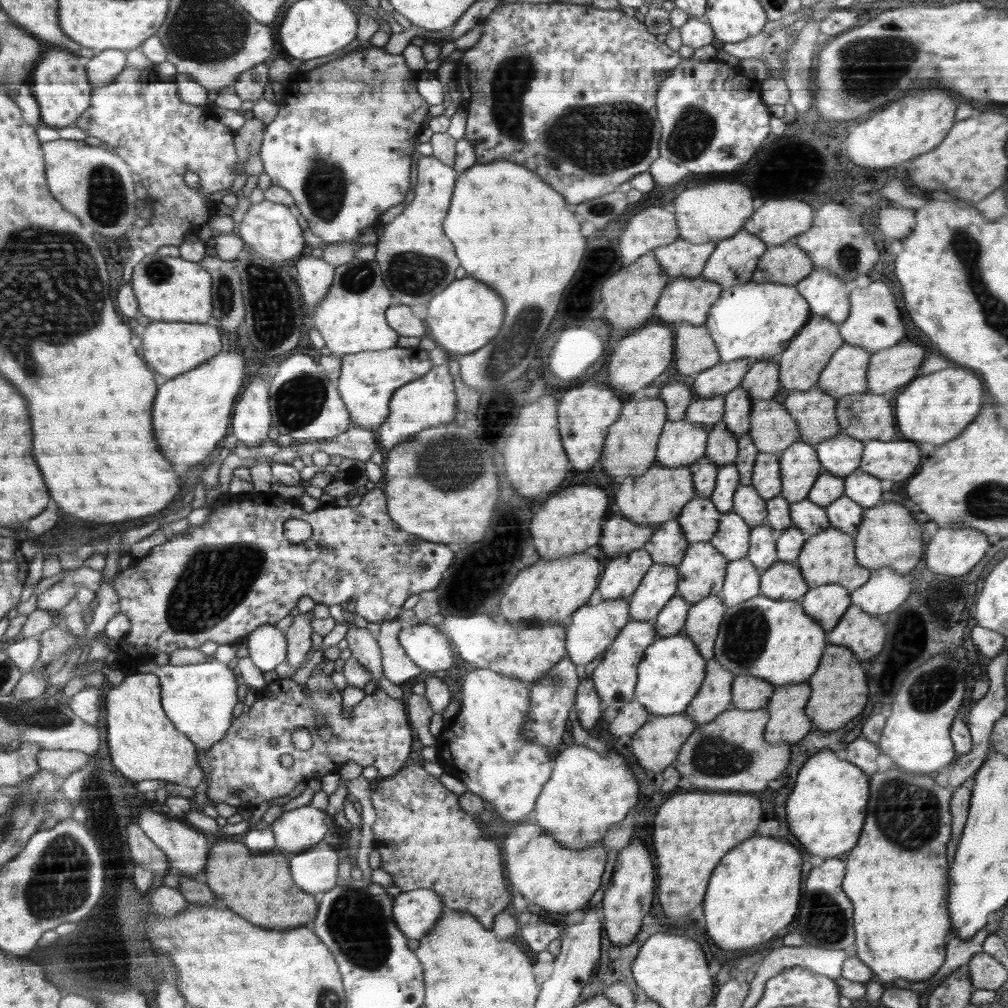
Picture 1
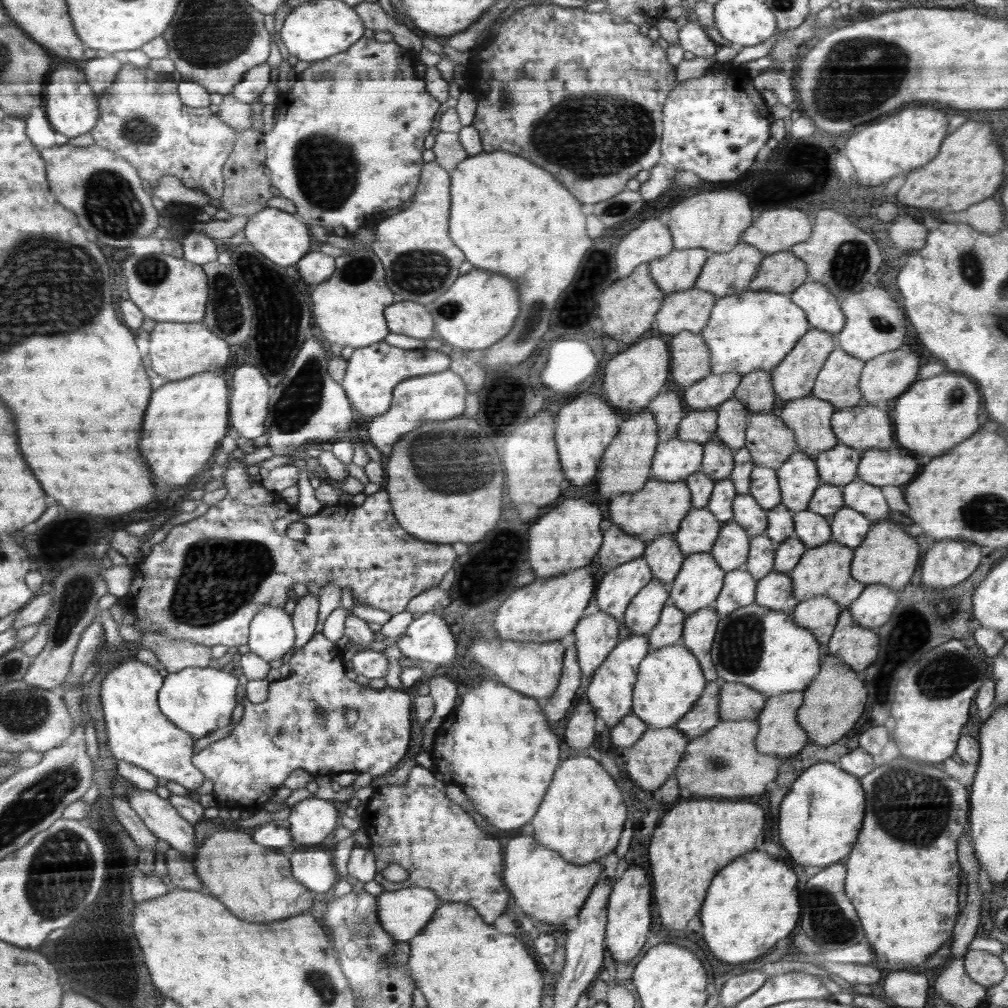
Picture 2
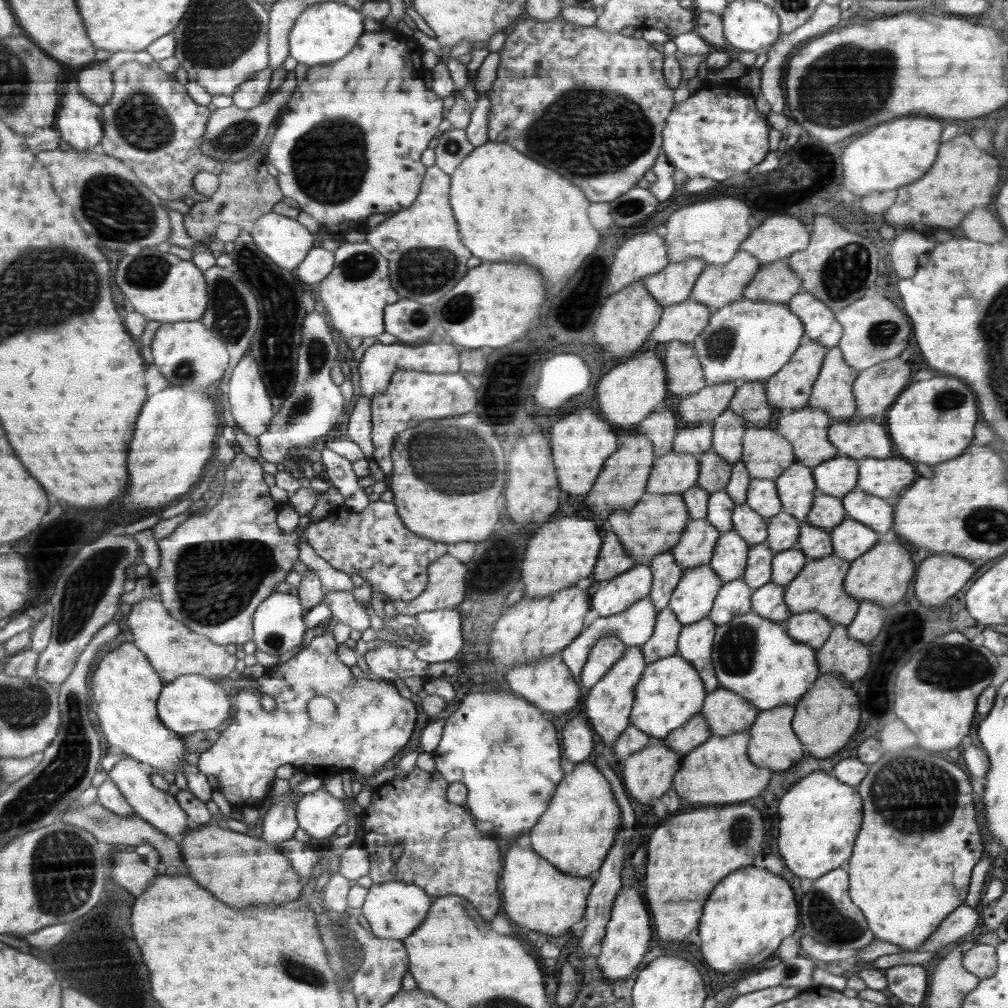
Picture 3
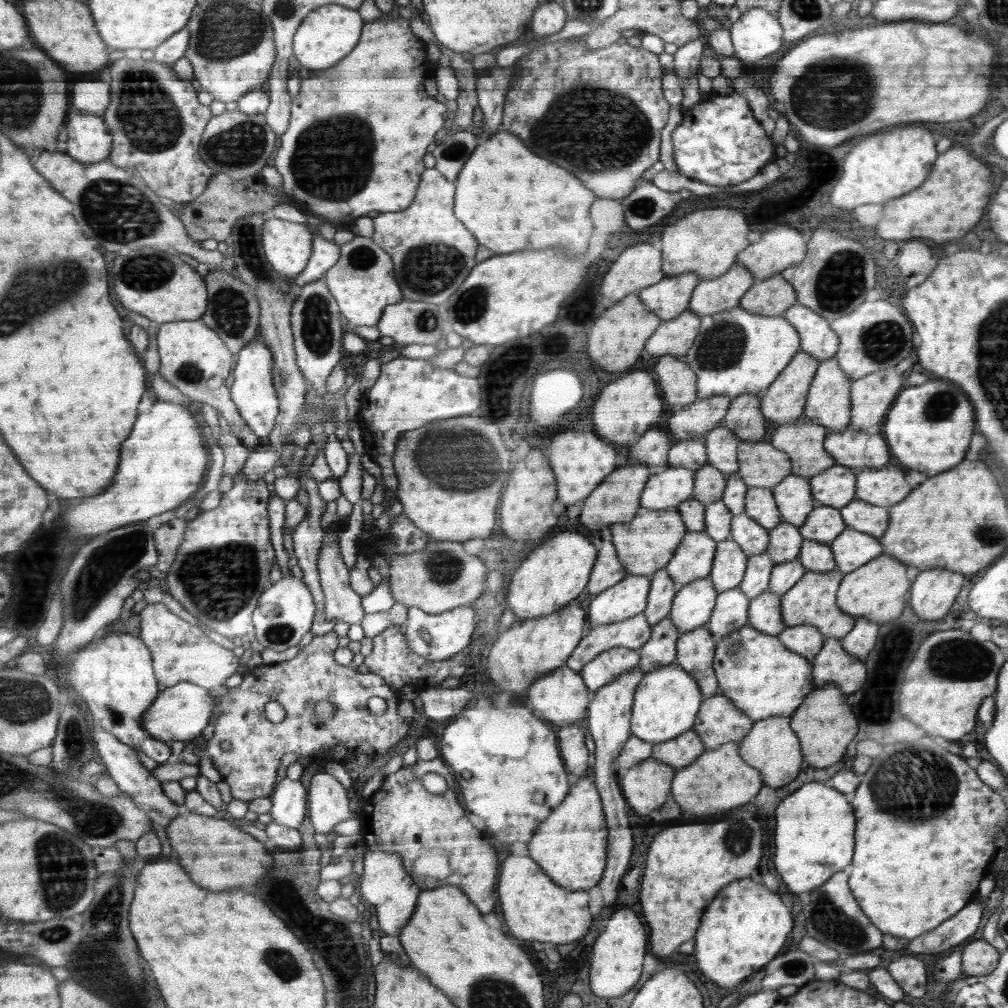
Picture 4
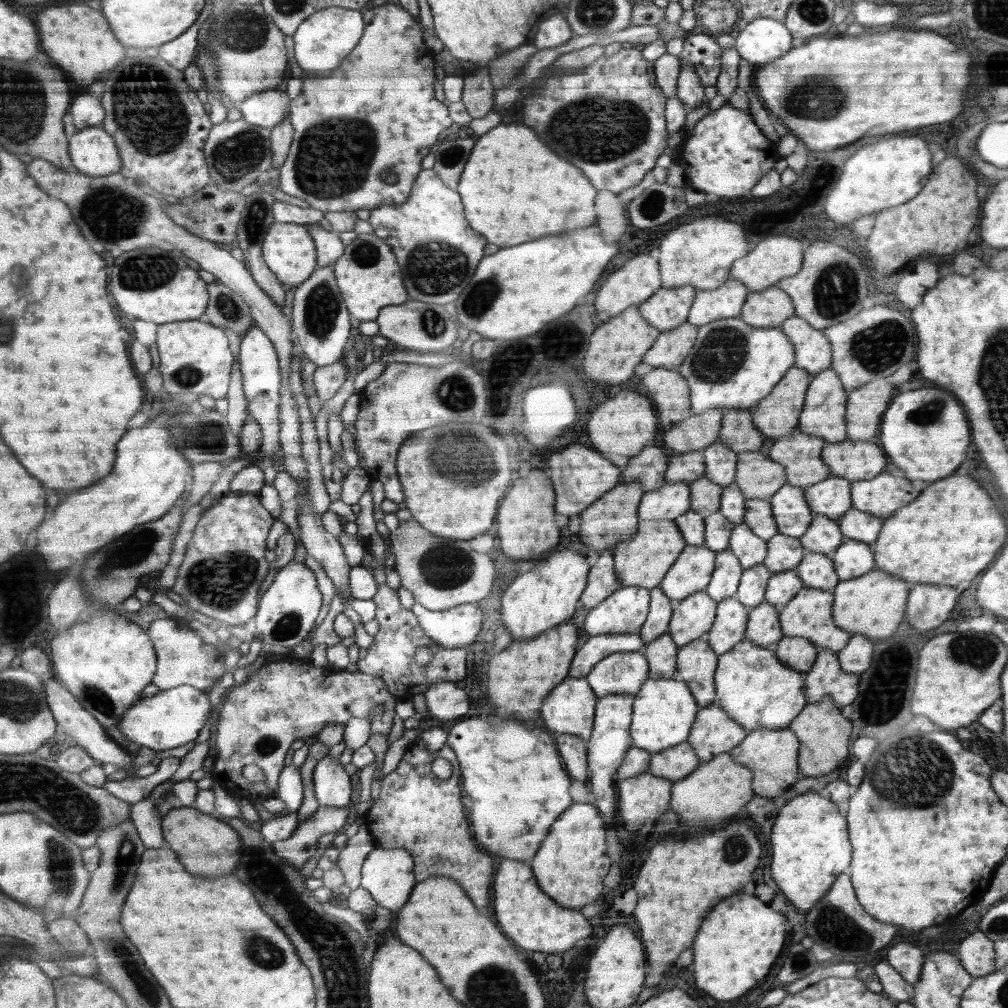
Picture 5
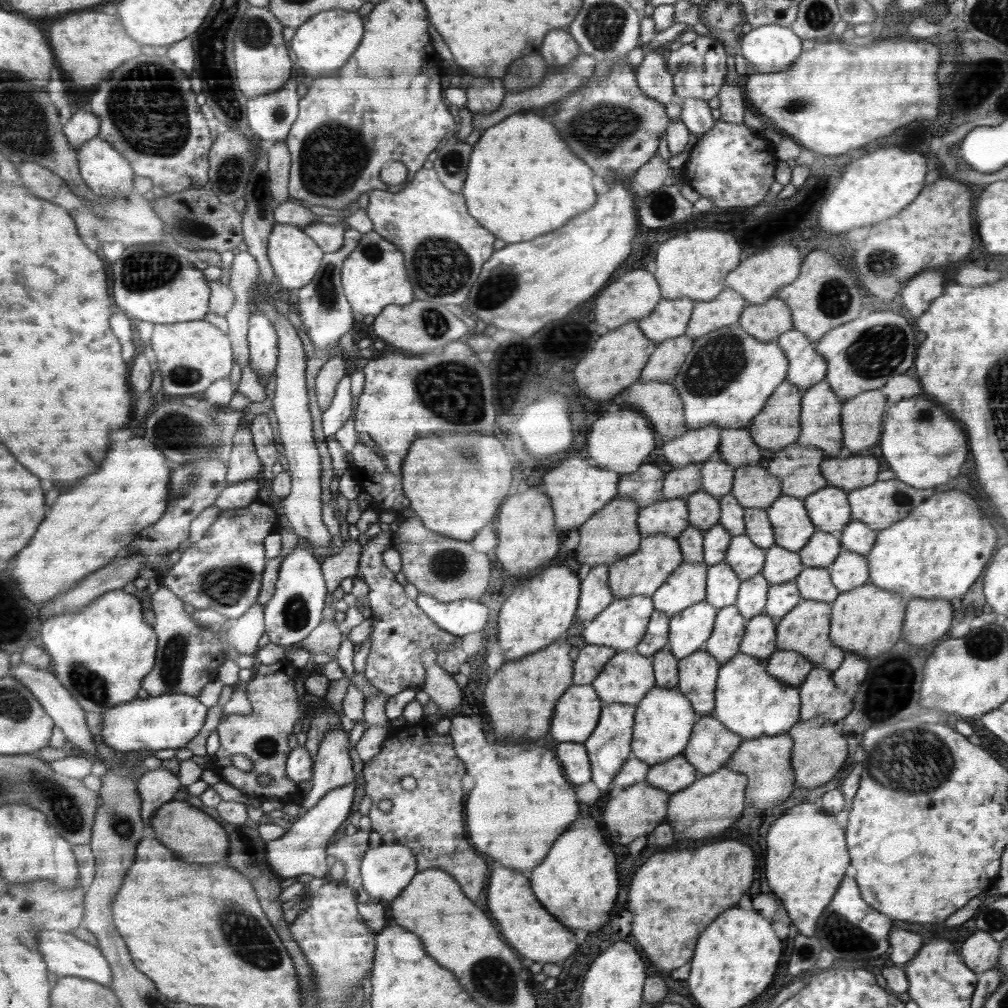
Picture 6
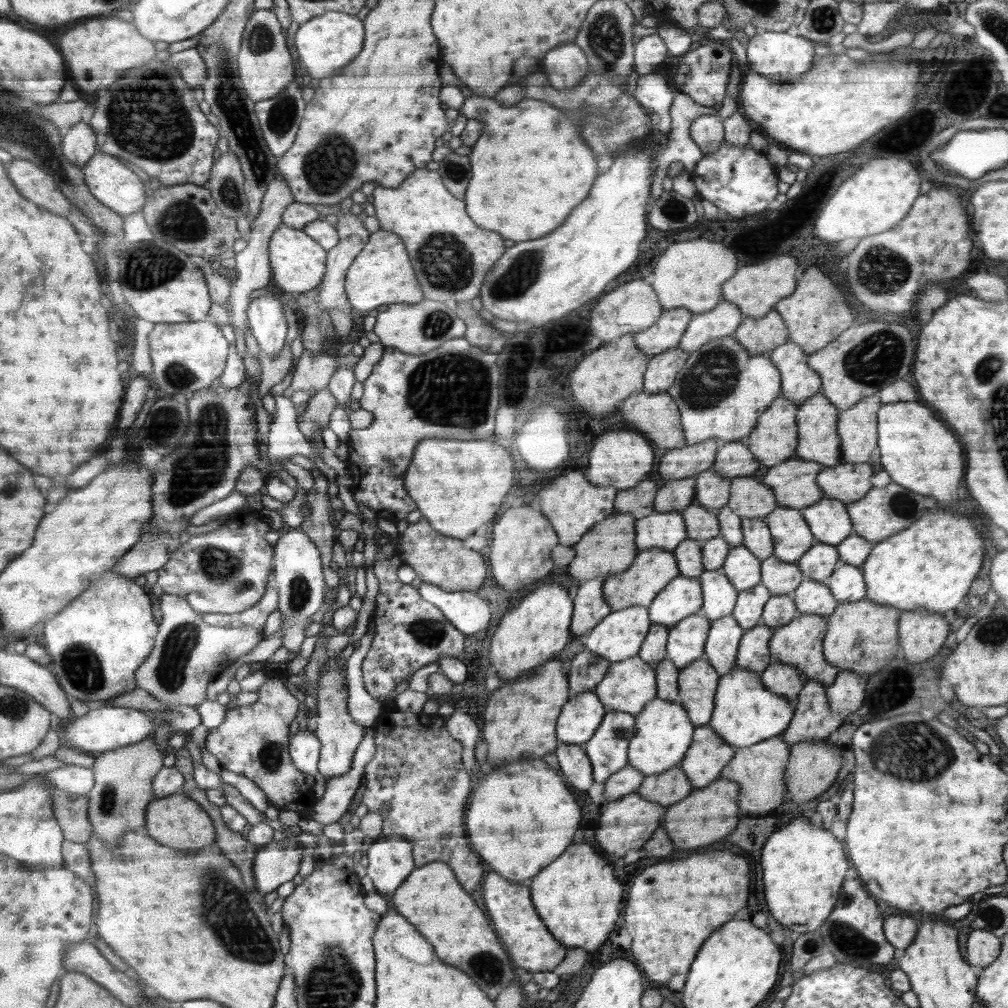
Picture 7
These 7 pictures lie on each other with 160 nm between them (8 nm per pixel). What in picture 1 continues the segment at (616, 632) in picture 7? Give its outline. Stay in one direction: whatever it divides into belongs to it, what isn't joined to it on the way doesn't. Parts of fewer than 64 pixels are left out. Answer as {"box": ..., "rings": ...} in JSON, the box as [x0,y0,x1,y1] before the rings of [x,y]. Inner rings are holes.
{"box":[599,547,654,600],"rings":[[[643,547],[606,562],[603,578],[599,582],[602,600],[615,598],[630,600],[653,566],[654,558]]]}

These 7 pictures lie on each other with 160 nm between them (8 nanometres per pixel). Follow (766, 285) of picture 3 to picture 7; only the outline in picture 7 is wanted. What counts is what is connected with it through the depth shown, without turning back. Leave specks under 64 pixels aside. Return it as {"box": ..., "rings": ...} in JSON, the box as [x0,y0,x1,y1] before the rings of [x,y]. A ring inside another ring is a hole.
{"box":[733,310,790,356],"rings":[[[775,310],[760,319],[744,318],[733,335],[751,354],[765,354],[765,356],[770,356],[775,348],[783,346],[790,340],[787,322],[784,322]]]}

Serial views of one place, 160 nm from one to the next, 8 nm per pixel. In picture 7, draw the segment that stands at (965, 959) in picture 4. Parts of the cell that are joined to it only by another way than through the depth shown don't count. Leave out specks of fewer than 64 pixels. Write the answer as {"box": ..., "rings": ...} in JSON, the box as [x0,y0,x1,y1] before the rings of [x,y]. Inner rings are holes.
{"box":[967,930,1001,968],"rings":[[[974,930],[967,941],[968,963],[986,968],[1000,954],[1001,938],[986,930]]]}

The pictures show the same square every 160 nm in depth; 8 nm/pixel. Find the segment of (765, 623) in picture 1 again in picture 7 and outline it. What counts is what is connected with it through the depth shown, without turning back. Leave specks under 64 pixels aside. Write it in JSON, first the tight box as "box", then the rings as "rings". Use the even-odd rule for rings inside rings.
{"box":[709,668,795,748],"rings":[[[734,668],[719,681],[715,715],[711,716],[709,726],[723,737],[724,742],[737,748],[746,748],[781,735],[795,718],[795,710],[794,702],[768,691],[762,685],[760,673]]]}

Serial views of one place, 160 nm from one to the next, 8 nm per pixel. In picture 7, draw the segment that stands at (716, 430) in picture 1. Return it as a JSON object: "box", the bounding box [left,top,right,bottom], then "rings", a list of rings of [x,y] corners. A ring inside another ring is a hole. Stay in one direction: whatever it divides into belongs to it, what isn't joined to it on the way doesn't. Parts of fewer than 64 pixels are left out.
{"box":[683,502,719,543],"rings":[[[692,502],[683,512],[686,521],[687,538],[706,543],[719,535],[718,513],[709,511],[702,505]]]}

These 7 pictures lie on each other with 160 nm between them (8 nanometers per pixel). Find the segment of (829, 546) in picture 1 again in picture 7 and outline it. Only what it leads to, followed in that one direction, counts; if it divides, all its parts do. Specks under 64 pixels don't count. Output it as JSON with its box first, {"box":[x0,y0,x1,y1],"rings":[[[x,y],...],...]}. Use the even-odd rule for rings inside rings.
{"box":[770,614,840,687],"rings":[[[798,614],[784,627],[777,628],[772,635],[770,650],[771,661],[788,664],[806,674],[808,681],[820,681],[824,687],[832,686],[840,669],[827,662],[823,654],[823,640],[827,634],[827,617],[819,614]]]}

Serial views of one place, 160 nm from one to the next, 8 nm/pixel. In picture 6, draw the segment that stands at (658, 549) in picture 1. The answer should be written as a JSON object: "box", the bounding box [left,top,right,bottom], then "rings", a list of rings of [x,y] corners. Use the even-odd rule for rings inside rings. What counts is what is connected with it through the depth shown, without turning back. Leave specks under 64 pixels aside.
{"box":[634,609,670,660],"rings":[[[654,609],[646,632],[634,650],[640,655],[646,656],[648,659],[652,660],[654,654],[667,645],[669,620],[670,616],[665,612]]]}

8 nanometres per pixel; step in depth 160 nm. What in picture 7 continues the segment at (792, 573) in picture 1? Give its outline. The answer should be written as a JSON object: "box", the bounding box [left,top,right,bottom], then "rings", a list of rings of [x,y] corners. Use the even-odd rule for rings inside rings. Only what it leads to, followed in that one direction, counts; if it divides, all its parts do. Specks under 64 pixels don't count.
{"box":[736,622,774,674],"rings":[[[760,622],[751,630],[746,630],[739,646],[736,668],[762,674],[771,665],[771,638],[774,631]]]}

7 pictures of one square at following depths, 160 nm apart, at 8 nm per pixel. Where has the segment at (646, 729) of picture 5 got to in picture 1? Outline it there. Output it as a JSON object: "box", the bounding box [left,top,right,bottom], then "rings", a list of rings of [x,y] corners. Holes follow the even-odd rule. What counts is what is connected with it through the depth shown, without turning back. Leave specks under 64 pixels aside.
{"box":[635,632,707,716],"rings":[[[684,632],[656,638],[647,649],[643,663],[639,664],[639,682],[635,687],[635,698],[651,716],[678,715],[687,711],[691,700],[699,693],[706,679],[707,661],[698,653],[694,642]]]}

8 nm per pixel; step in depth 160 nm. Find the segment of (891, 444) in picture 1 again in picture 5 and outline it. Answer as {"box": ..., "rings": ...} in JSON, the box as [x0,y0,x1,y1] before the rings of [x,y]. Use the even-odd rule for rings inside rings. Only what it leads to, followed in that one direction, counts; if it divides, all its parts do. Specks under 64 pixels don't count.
{"box":[851,472,926,520],"rings":[[[883,472],[870,480],[855,481],[851,487],[851,503],[856,510],[885,520],[916,500],[926,486],[926,482],[908,482],[906,478]]]}

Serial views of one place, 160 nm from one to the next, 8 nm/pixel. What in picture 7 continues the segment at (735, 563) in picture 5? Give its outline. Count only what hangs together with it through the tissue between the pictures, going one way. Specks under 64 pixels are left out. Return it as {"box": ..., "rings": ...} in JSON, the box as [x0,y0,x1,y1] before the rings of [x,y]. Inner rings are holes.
{"box":[699,570,739,622],"rings":[[[706,570],[699,577],[703,585],[703,606],[701,613],[711,622],[730,616],[738,602],[739,592],[725,570]]]}

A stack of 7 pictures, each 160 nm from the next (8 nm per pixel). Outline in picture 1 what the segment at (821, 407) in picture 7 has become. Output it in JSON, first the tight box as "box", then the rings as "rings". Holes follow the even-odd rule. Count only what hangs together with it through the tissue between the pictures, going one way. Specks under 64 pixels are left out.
{"box":[816,343,872,401],"rings":[[[844,343],[824,367],[816,387],[838,401],[846,395],[867,392],[867,370],[872,352]]]}

